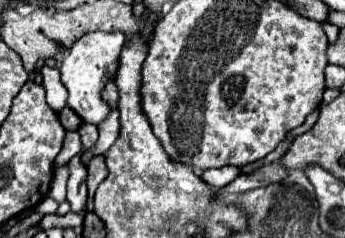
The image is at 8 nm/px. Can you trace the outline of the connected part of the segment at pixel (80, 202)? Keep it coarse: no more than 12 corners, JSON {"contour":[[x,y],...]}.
{"contour":[[80,154],[68,162],[68,202],[82,214],[88,200]]}

